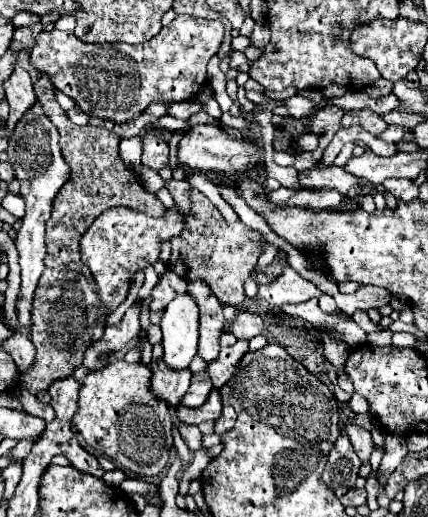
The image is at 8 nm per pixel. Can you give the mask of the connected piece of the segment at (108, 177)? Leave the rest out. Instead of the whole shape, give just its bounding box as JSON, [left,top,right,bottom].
[20,75,164,395]

